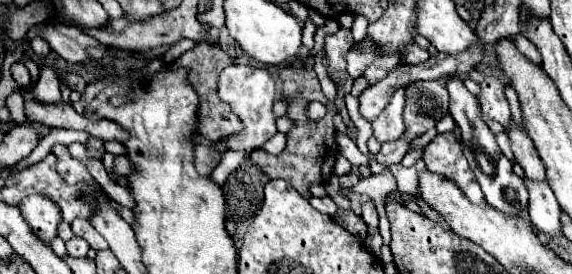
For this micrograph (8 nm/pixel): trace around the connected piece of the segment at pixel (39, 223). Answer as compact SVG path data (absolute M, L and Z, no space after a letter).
M31 194L31 196L23 198L17 206L19 206L25 222L29 222L33 234L41 242L51 246L53 238L57 236L57 228L63 222L59 206L49 196L41 196L41 194Z

